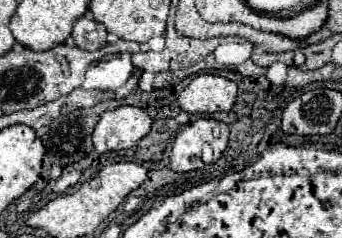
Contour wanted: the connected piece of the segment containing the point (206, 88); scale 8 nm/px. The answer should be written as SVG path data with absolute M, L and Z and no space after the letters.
M197 75L179 95L179 105L183 111L215 113L229 111L237 99L237 85L221 75Z

